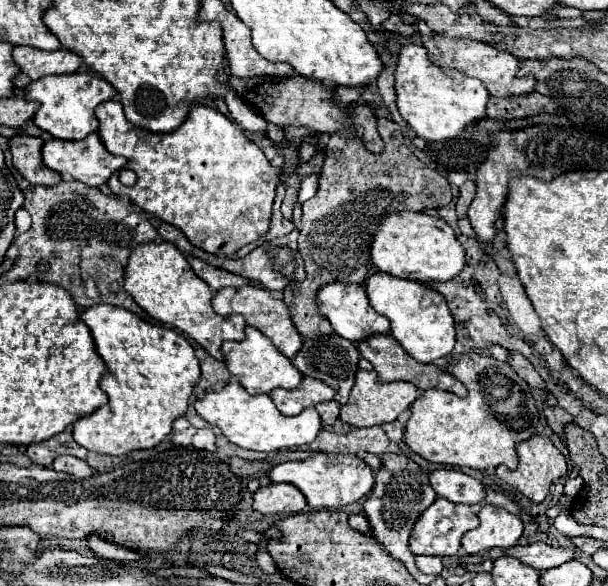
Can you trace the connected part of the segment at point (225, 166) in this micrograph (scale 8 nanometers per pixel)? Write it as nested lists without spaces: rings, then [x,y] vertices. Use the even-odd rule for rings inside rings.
[[[119,100],[99,104],[95,114],[99,118],[99,136],[107,150],[111,154],[123,154],[127,158],[125,168],[137,174],[137,184],[133,188],[125,188],[119,180],[119,171],[115,172],[107,182],[113,194],[127,196],[147,214],[177,226],[193,246],[217,256],[229,258],[241,246],[267,234],[271,224],[275,186],[279,182],[281,170],[271,166],[265,154],[227,116],[215,108],[197,104],[189,112],[191,116],[187,116],[187,120],[179,126],[179,130],[173,130],[169,134],[149,134],[147,130],[141,130],[127,122]]]

